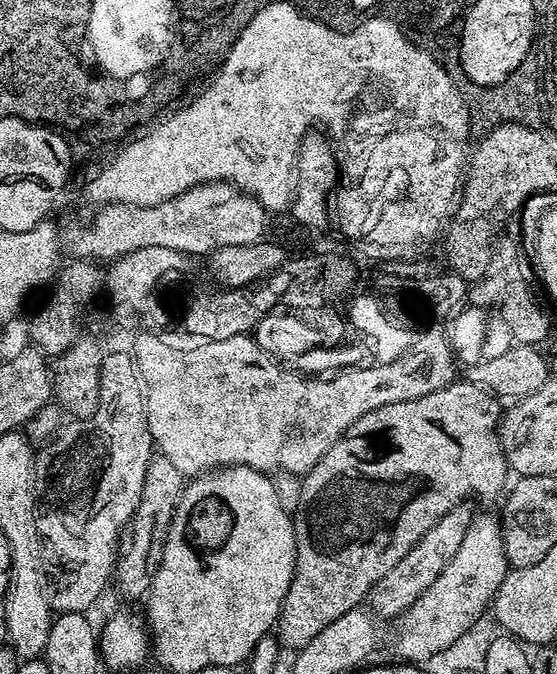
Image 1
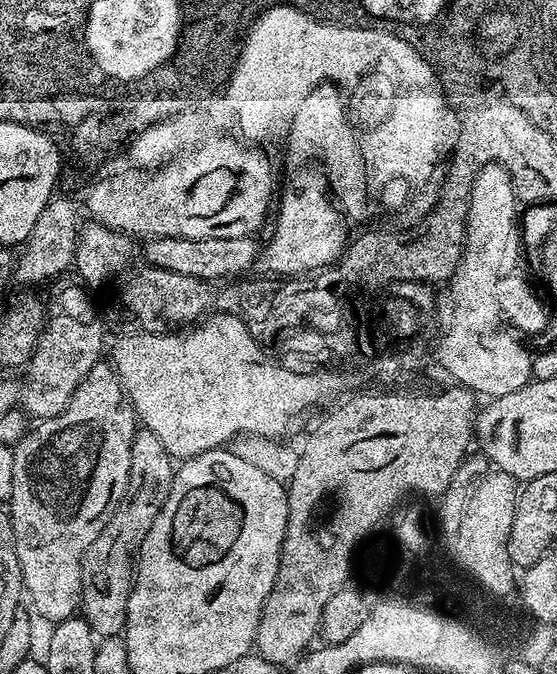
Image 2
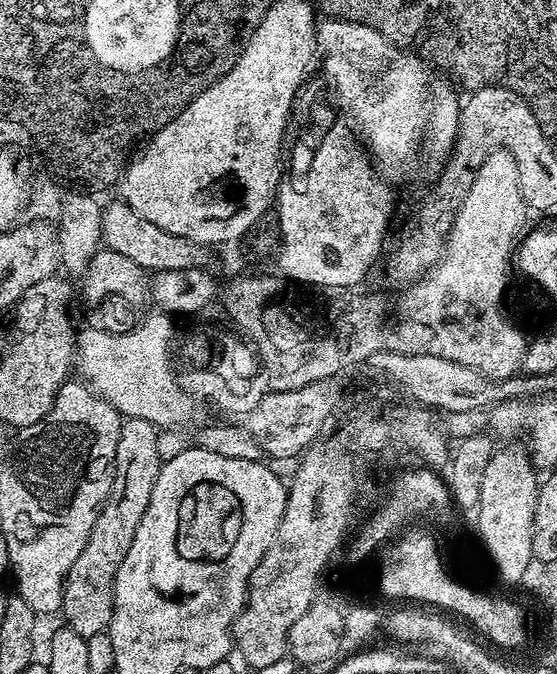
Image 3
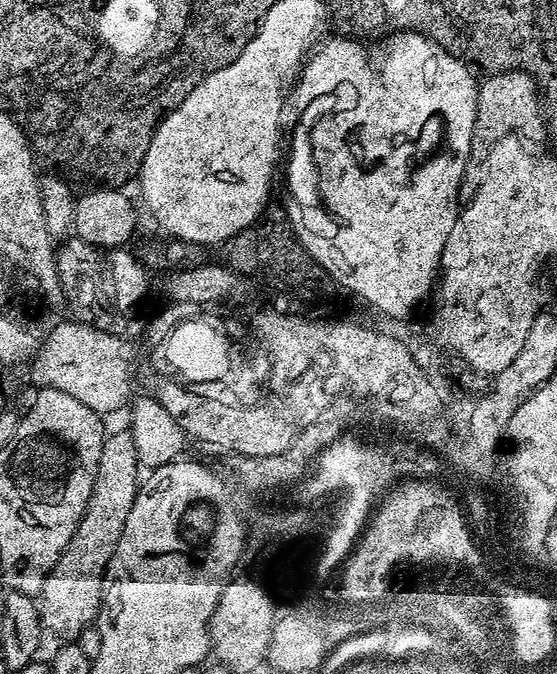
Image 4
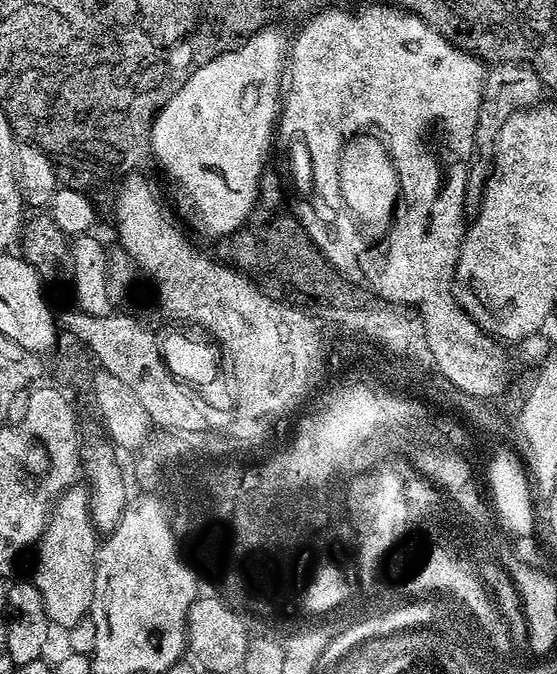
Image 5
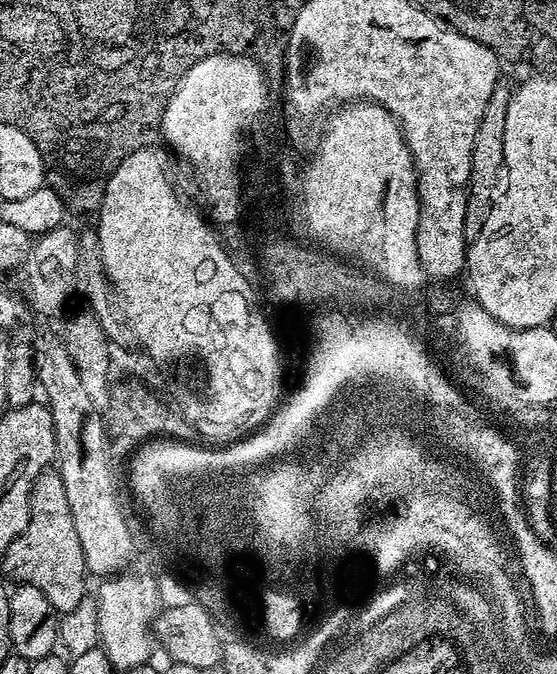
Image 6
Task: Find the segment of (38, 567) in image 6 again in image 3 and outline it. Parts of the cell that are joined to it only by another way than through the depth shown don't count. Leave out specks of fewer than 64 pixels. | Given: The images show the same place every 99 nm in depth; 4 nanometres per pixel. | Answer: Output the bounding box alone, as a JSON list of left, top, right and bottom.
[63,416,162,638]

